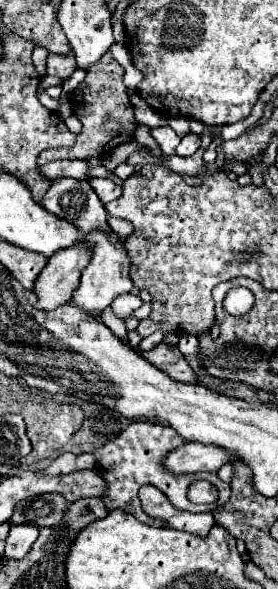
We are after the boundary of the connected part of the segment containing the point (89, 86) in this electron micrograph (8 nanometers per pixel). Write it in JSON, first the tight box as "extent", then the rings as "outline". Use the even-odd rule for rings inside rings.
{"extent":[38,53,136,165],"outline":[[[104,53],[104,57],[96,65],[92,65],[92,69],[88,69],[84,81],[68,95],[72,103],[72,111],[82,123],[82,131],[76,135],[76,143],[72,145],[72,149],[42,151],[38,157],[38,165],[46,165],[58,159],[104,157],[114,147],[130,143],[134,139],[132,133],[136,129],[136,119],[134,119],[134,109],[126,95],[126,87],[122,83],[122,75],[124,75],[124,69],[112,59],[110,53]]]}

